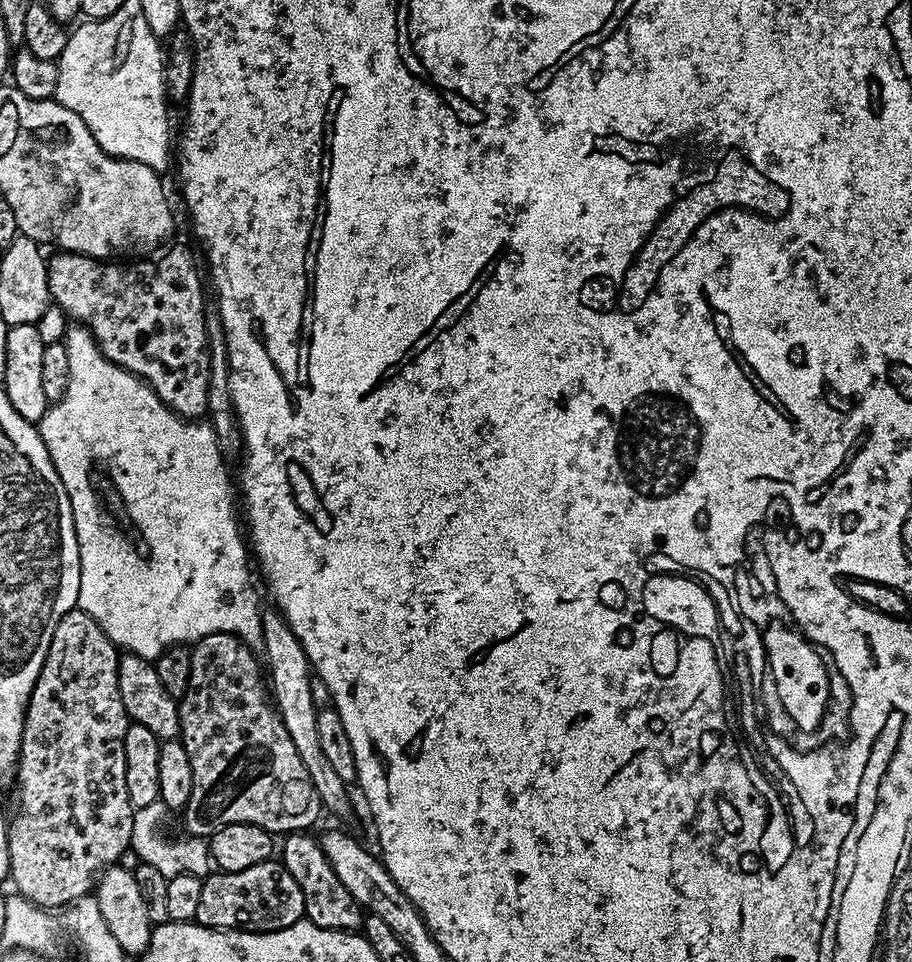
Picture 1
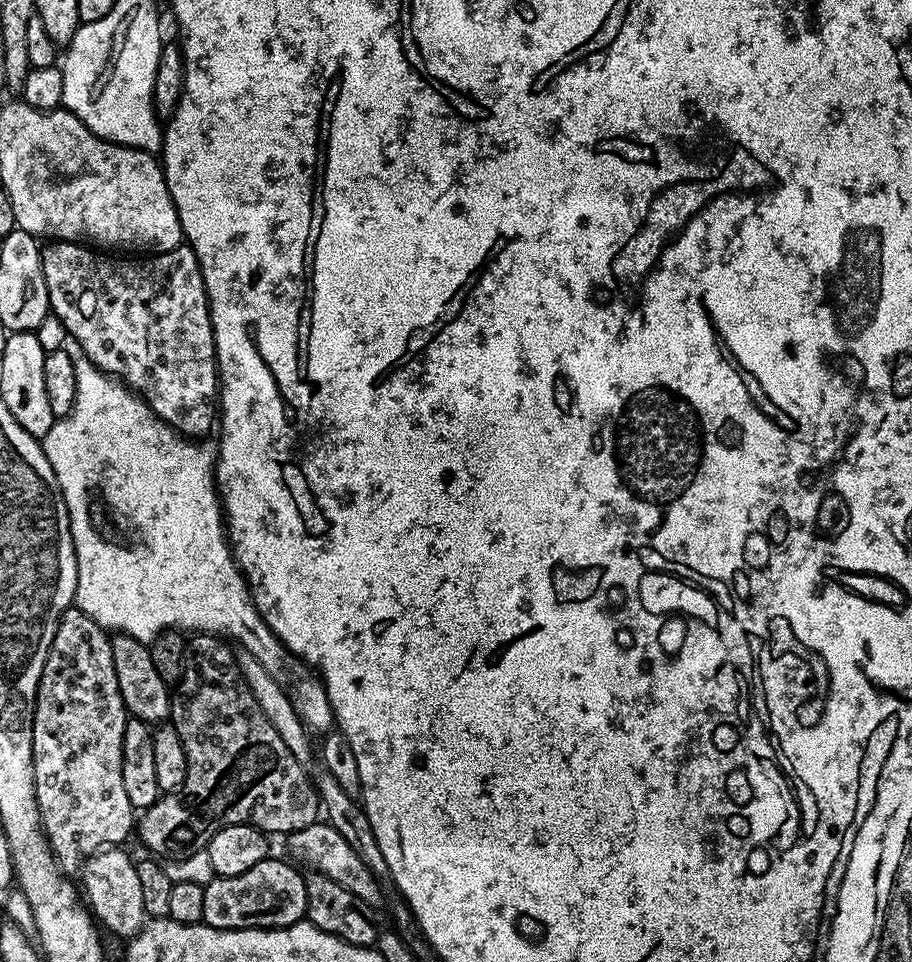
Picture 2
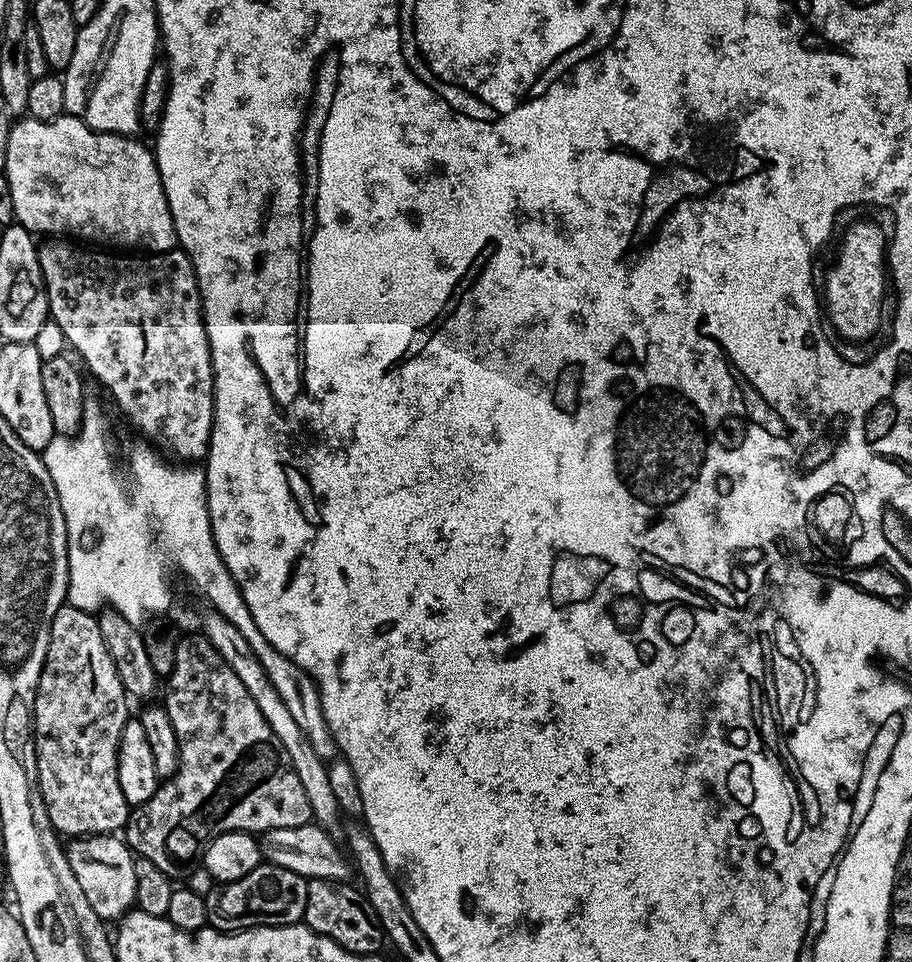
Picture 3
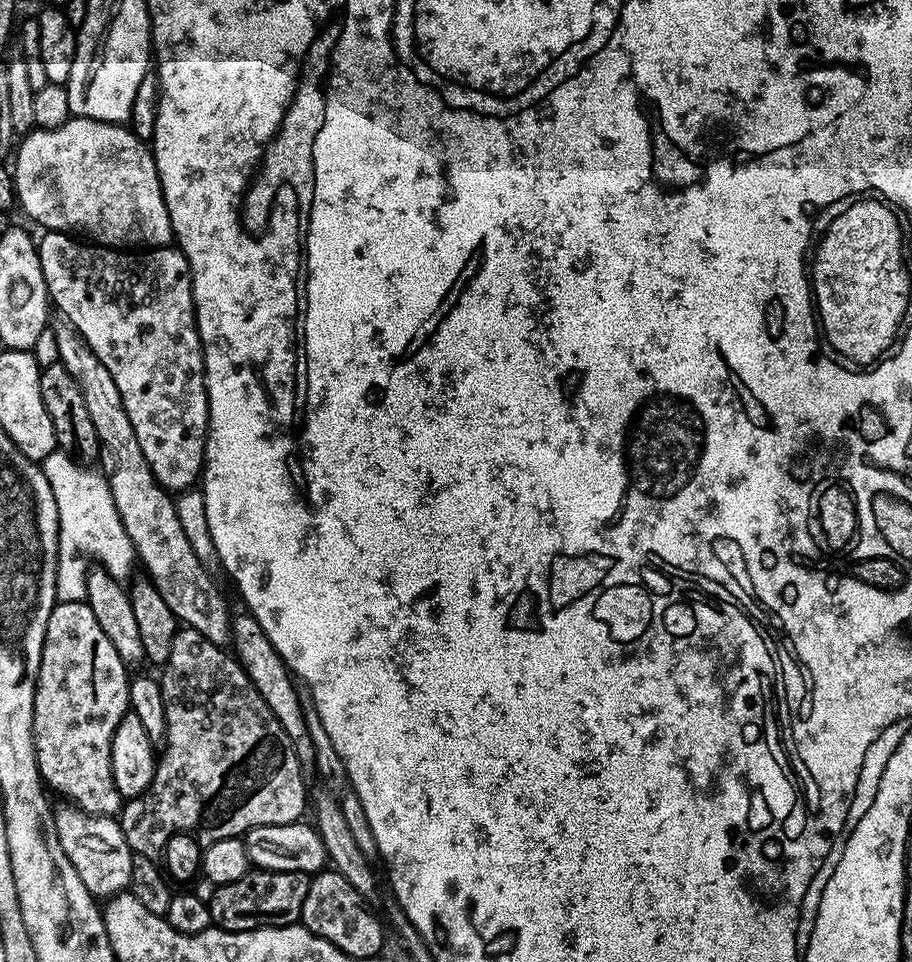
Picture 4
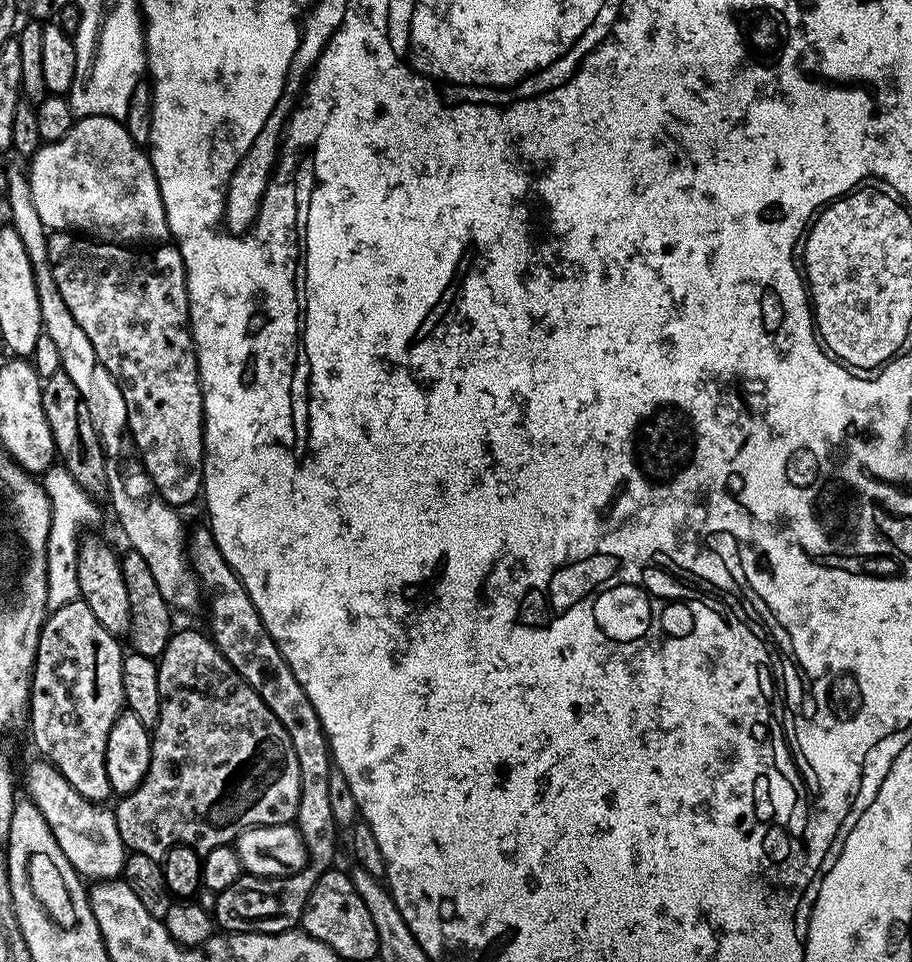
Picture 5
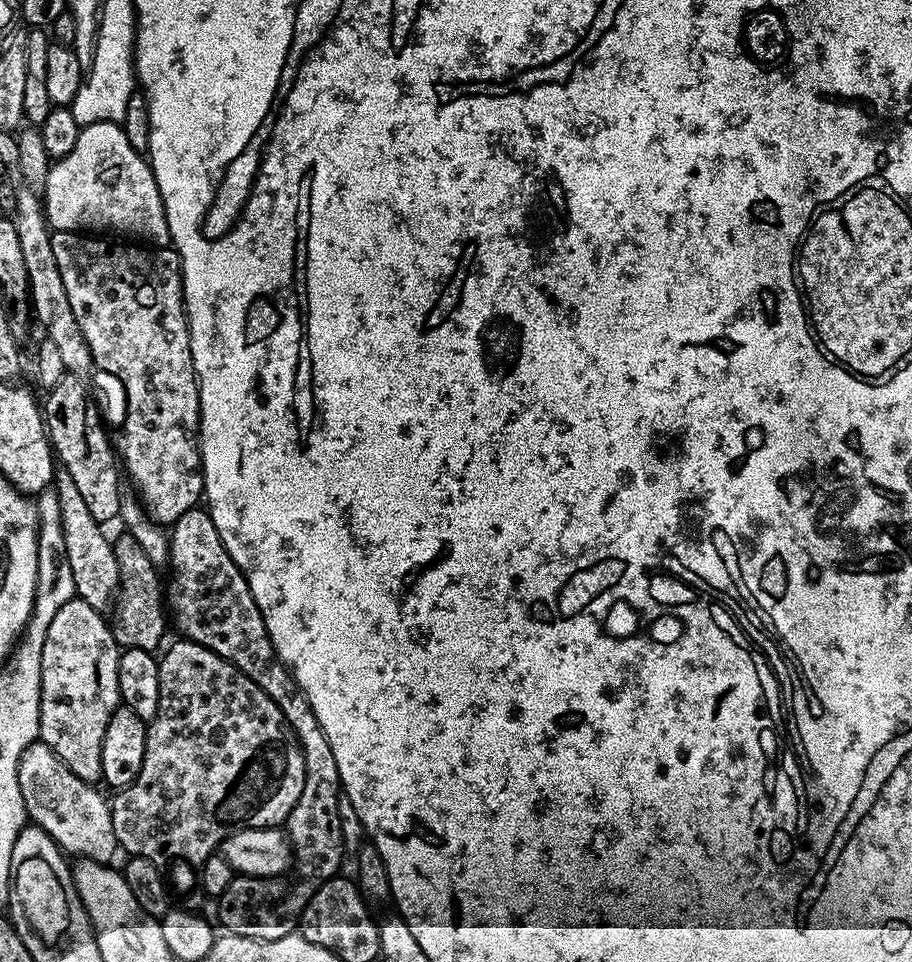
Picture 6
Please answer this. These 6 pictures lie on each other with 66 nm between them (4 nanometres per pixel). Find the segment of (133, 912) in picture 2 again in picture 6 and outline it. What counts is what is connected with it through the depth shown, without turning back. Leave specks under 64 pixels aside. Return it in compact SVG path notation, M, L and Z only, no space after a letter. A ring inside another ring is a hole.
M37 742L26 749L18 762L18 786L22 790L27 819L35 827L46 830L65 853L73 852L73 857L108 864L111 856L118 852L106 796L104 800L99 787L87 784L71 772L50 746Z

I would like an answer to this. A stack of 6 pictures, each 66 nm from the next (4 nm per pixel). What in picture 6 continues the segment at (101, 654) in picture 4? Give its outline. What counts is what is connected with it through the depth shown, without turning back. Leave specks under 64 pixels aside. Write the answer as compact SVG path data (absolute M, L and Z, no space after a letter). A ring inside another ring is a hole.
M79 598L66 602L66 606L62 606L58 614L54 614L50 630L46 630L46 642L42 642L39 743L50 746L50 750L58 754L60 761L71 772L91 785L95 785L102 777L102 738L106 738L106 726L114 710L122 704L118 690L121 651L120 645L112 636L109 621Z

